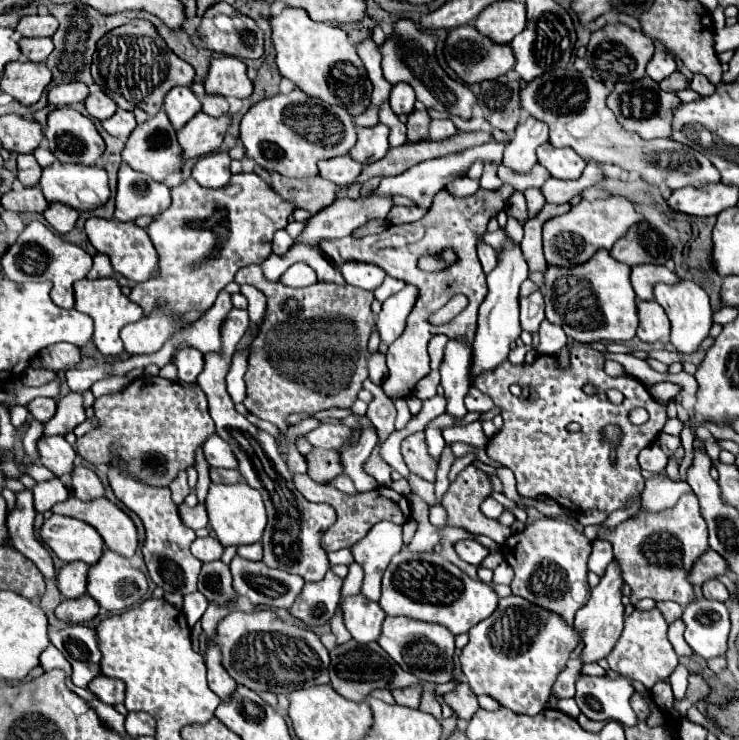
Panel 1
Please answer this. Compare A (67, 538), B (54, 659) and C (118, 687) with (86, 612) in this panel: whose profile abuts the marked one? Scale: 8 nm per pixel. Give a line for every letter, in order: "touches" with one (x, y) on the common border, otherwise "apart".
A: apart
B: apart
C: apart

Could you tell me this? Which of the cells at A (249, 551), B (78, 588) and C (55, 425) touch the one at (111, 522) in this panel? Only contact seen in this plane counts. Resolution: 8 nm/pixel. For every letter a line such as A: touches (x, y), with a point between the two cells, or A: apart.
A: apart
B: apart
C: apart

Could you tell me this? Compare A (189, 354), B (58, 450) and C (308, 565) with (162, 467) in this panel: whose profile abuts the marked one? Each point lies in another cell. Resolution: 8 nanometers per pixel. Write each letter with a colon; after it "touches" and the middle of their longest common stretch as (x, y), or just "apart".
A: touches (184, 384)
B: touches (75, 451)
C: touches (208, 406)

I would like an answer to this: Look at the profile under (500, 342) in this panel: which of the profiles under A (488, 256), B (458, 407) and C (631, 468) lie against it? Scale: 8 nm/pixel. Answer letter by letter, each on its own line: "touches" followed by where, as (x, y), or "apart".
A: touches (495, 252)
B: touches (469, 366)
C: touches (488, 370)

